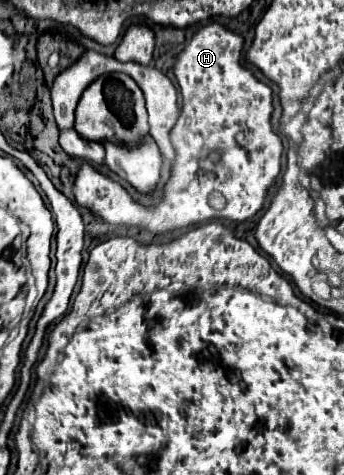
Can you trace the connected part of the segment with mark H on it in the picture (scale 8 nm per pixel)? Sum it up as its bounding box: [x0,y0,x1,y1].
[73,20,283,236]

